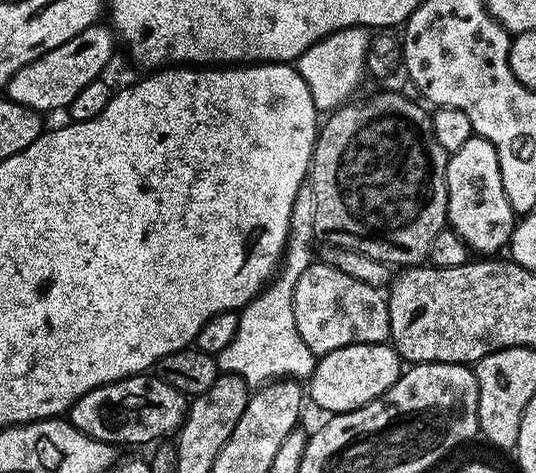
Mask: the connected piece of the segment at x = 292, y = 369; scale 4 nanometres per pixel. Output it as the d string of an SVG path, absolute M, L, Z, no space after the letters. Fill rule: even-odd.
M305 188L298 192L298 196L294 200L294 212L290 216L288 245L274 281L261 290L256 297L249 300L239 311L238 332L234 332L234 340L230 340L230 344L226 344L226 348L222 348L222 352L215 355L217 367L223 373L238 376L250 388L267 386L270 382L281 380L308 380L312 377L318 358L317 355L310 352L310 348L306 348L306 340L302 340L302 336L298 336L298 324L294 324L294 288L298 284L298 276L302 276L302 272L306 272L306 268L314 261L312 242L314 243L315 238L314 196L311 189Z

